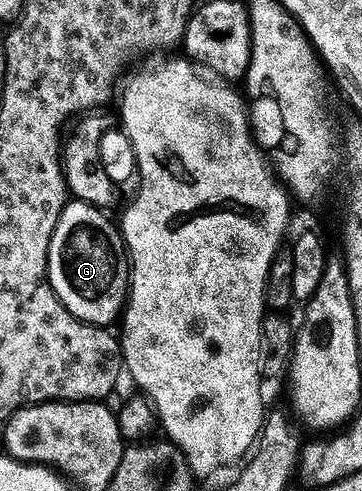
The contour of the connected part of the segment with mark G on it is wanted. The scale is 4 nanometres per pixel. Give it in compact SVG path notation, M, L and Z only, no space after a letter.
M71 200L59 218L48 254L49 282L57 298L65 308L81 323L108 329L116 325L124 313L128 302L131 267L121 239L120 229L104 215L100 207L87 205L86 202Z

